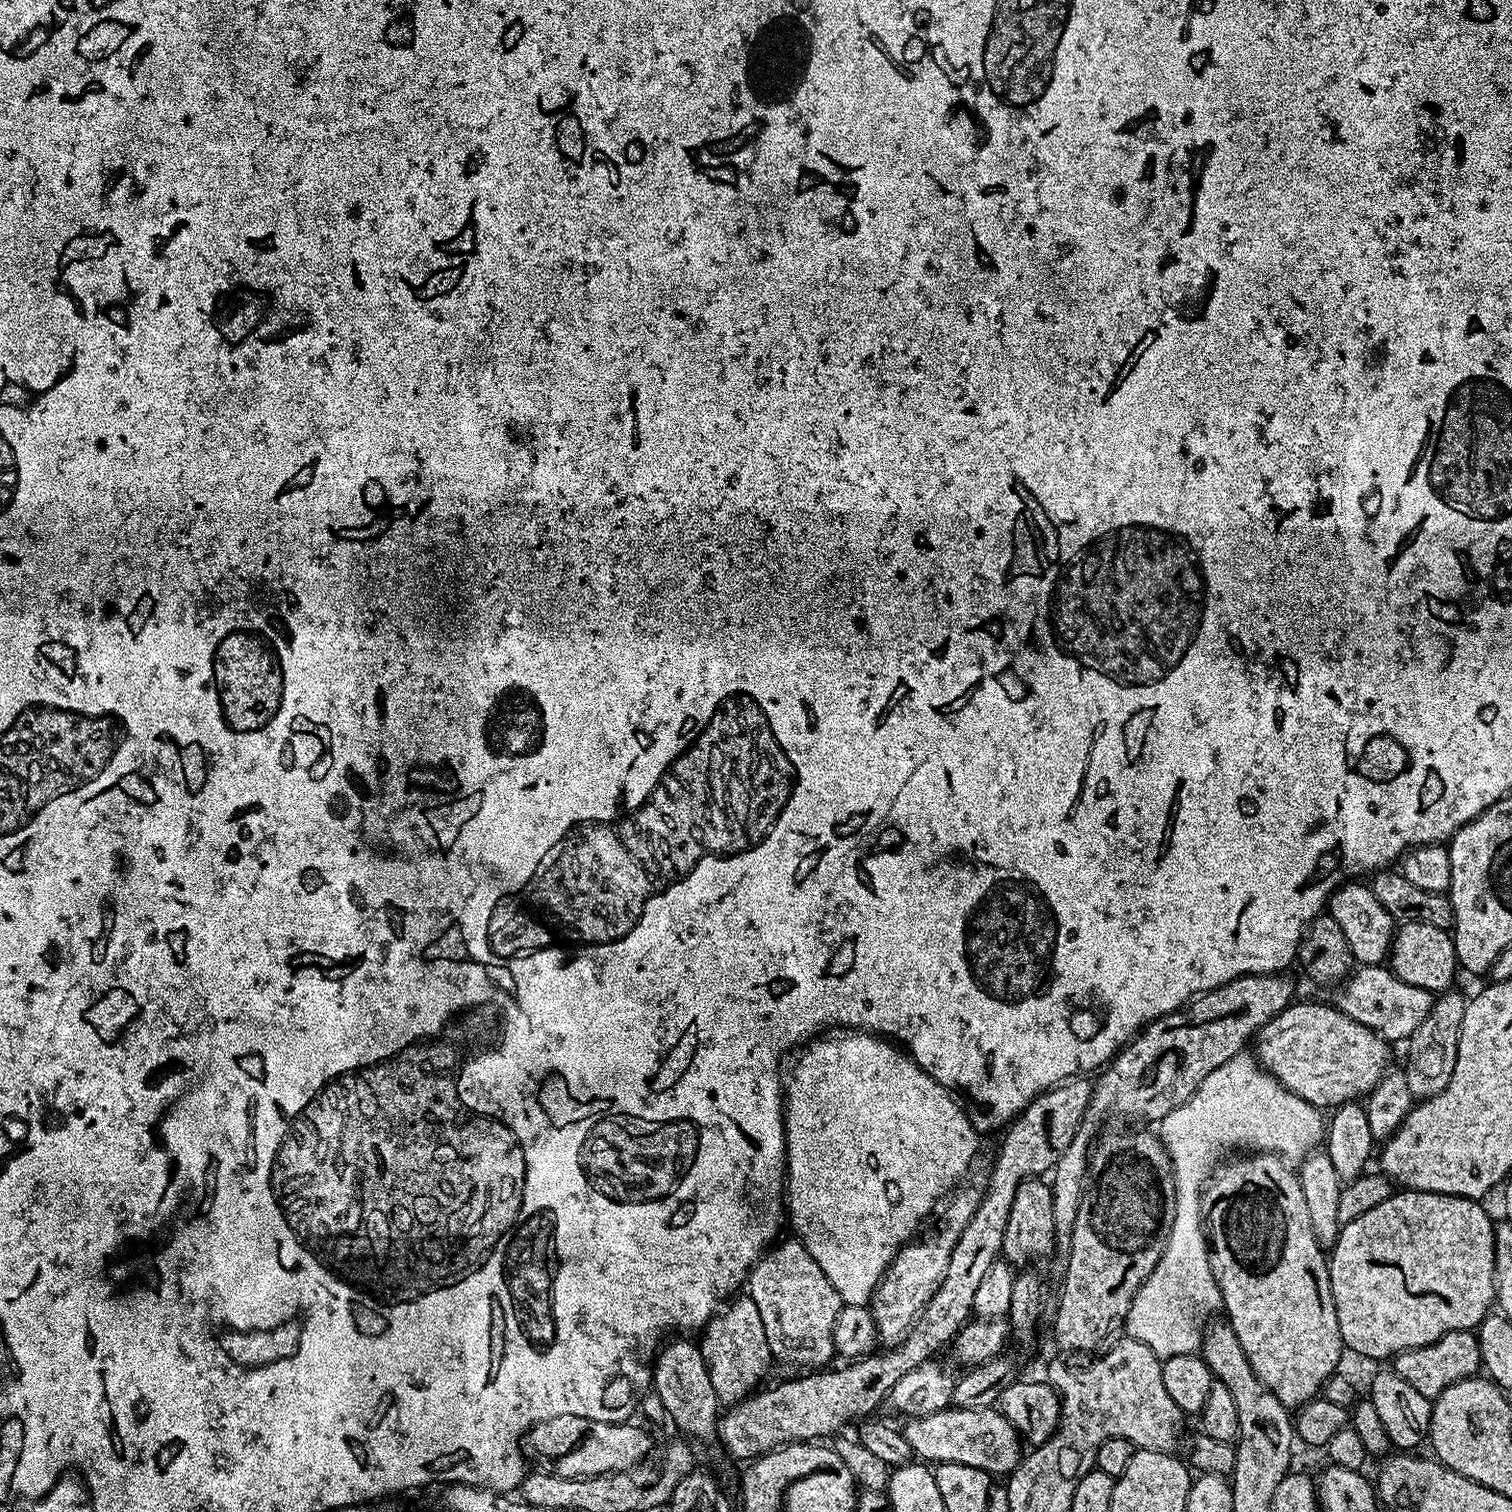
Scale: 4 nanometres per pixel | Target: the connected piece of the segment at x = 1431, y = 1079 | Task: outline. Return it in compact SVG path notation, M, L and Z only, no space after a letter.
M1449 990L1437 995L1433 999L1430 1014L1426 1014L1426 1018L1422 1018L1422 1026L1418 1026L1418 1030L1414 1030L1414 1034L1406 1041L1408 1057L1402 1062L1402 1069L1405 1072L1410 1094L1417 1101L1429 1100L1431 1096L1437 1096L1442 1090L1446 1090L1446 1086L1450 1082L1450 1074L1454 1074L1454 1062L1458 1062L1458 1038L1465 1003L1465 997L1460 997L1456 990Z

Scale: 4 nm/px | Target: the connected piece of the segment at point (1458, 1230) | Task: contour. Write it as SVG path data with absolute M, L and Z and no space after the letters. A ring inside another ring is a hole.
M1396 1190L1390 1198L1386 1198L1374 1206L1374 1210L1366 1210L1362 1218L1354 1218L1354 1222L1343 1225L1340 1236L1330 1249L1328 1260L1328 1273L1330 1274L1330 1286L1334 1294L1334 1306L1338 1314L1338 1326L1340 1336L1344 1339L1344 1347L1350 1353L1357 1352L1360 1356L1369 1356L1372 1360L1384 1360L1395 1358L1399 1352L1405 1352L1418 1346L1426 1346L1442 1334L1454 1330L1475 1329L1484 1317L1489 1315L1496 1299L1496 1275L1494 1274L1494 1250L1496 1249L1496 1229L1494 1220L1488 1217L1483 1203L1467 1200L1464 1196L1447 1196L1446 1194L1434 1194L1433 1192L1413 1192L1411 1190Z

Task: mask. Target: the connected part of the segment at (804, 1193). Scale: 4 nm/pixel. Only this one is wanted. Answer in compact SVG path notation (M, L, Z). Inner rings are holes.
M836 1030L831 1034L824 1034L817 1039L809 1040L799 1049L798 1055L800 1057L797 1058L792 1073L789 1076L787 1073L784 1088L786 1216L790 1221L790 1228L792 1224L793 1230L797 1232L793 1233L798 1237L800 1243L806 1246L814 1262L822 1266L822 1274L830 1282L830 1286L838 1290L841 1305L867 1305L871 1301L872 1291L884 1277L884 1272L889 1262L896 1257L897 1251L909 1243L921 1231L925 1221L933 1215L937 1207L936 1200L943 1201L967 1177L964 1175L967 1174L968 1167L971 1166L972 1159L976 1156L978 1133L968 1120L968 1113L964 1111L953 1093L943 1088L934 1078L930 1078L930 1074L920 1069L911 1056L901 1051L895 1043L871 1032Z

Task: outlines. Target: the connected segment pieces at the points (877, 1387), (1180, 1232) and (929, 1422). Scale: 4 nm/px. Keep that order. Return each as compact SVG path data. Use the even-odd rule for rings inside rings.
M1088 1078L1066 1080L1041 1096L1034 1097L1024 1111L1007 1125L1003 1133L1004 1142L996 1154L992 1174L984 1188L982 1202L978 1210L974 1210L974 1218L970 1218L966 1224L958 1246L954 1246L954 1254L946 1258L946 1274L938 1290L899 1344L888 1351L884 1350L881 1356L869 1354L845 1363L845 1368L814 1370L809 1374L798 1374L800 1376L794 1380L784 1380L773 1388L761 1387L755 1394L731 1405L719 1417L718 1440L724 1443L725 1450L734 1459L743 1462L758 1460L763 1453L775 1452L786 1444L816 1442L824 1438L820 1436L839 1433L839 1428L851 1420L871 1417L875 1413L872 1411L887 1401L888 1392L898 1378L910 1374L910 1370L933 1359L940 1354L936 1352L955 1341L960 1329L969 1323L973 1315L974 1293L982 1278L992 1263L1001 1259L1006 1221L1010 1218L1010 1206L1014 1206L1018 1186L1029 1178L1040 1178L1051 1173L1058 1158L1066 1154L1090 1106L1093 1087L1093 1081Z
M1241 1054L1214 1070L1214 1074L1204 1079L1202 1086L1198 1086L1198 1090L1183 1106L1159 1121L1158 1135L1164 1141L1164 1149L1172 1159L1172 1173L1176 1179L1176 1213L1170 1238L1166 1242L1166 1250L1158 1266L1154 1266L1148 1281L1137 1290L1128 1311L1128 1321L1124 1324L1124 1330L1131 1339L1150 1346L1150 1350L1154 1350L1154 1354L1161 1358L1201 1351L1206 1327L1204 1316L1210 1315L1211 1312L1219 1313L1222 1308L1220 1291L1208 1257L1206 1224L1202 1219L1202 1197L1214 1169L1225 1157L1237 1150L1271 1152L1279 1154L1289 1162L1303 1161L1309 1152L1319 1149L1325 1139L1326 1120L1320 1116L1323 1116L1321 1109L1298 1098L1298 1094L1286 1091L1264 1070L1255 1055Z
M949 1406L934 1414L913 1416L903 1422L902 1431L913 1453L921 1461L933 1465L958 1462L962 1466L974 1466L989 1474L1011 1474L1022 1459L1020 1433L1014 1430L1014 1426L1010 1426L1008 1419L995 1407L966 1410Z

